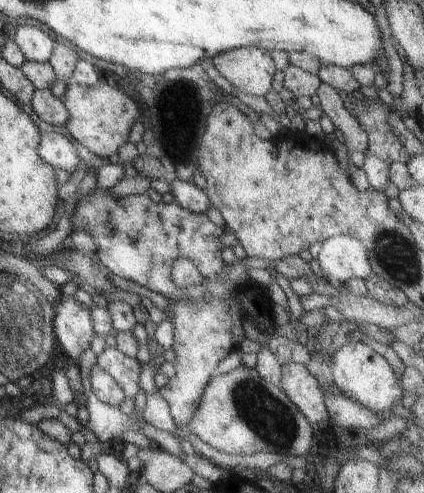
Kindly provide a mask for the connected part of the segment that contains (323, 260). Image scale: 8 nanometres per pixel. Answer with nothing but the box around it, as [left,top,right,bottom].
[312,235,372,282]

